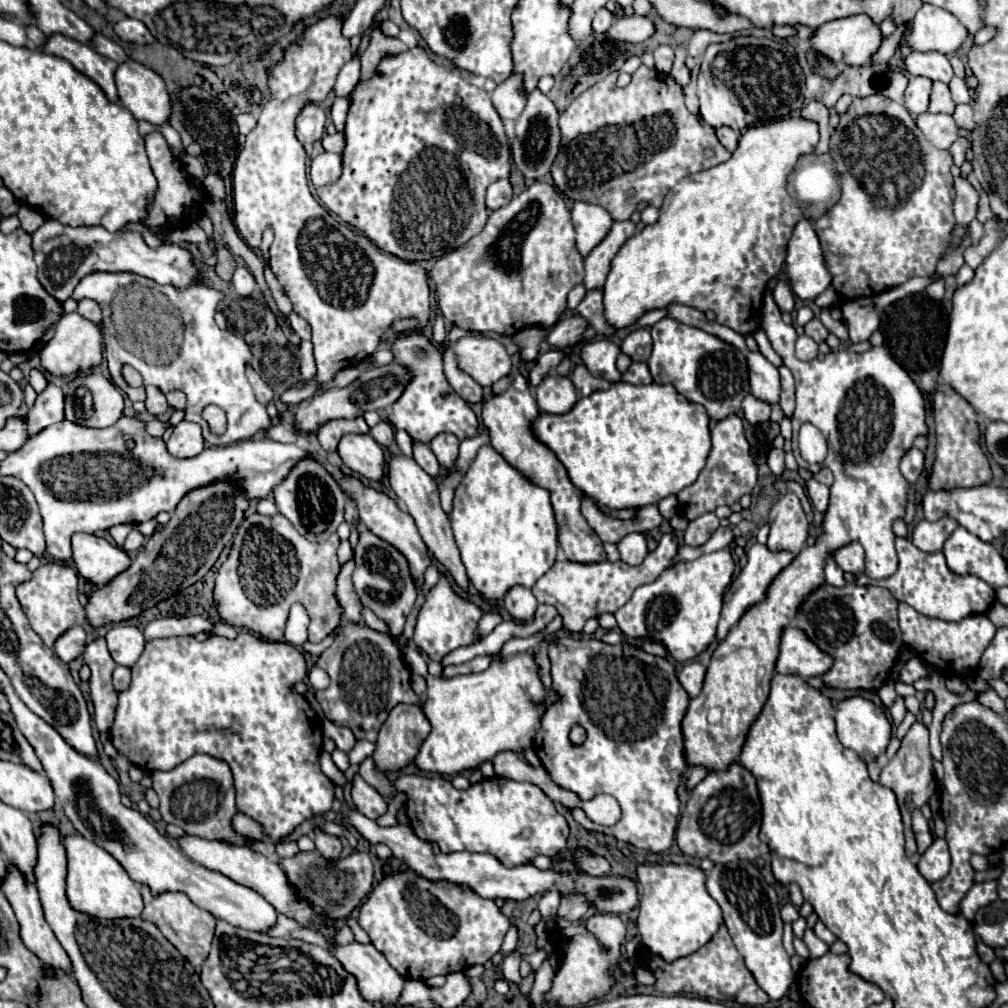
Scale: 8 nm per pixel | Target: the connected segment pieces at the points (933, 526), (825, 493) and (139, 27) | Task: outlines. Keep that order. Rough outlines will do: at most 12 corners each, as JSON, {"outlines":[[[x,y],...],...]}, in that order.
{"outlines":[[[942,516],[922,520],[912,542],[922,552],[940,552],[944,540],[958,528],[956,520]],[[810,478],[804,488],[812,506],[824,512],[830,496],[828,486]],[[122,18],[114,32],[134,44],[152,44],[154,36],[136,18]]]}

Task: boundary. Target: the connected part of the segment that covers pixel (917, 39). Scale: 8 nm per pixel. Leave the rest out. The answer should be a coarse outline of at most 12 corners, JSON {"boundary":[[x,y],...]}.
{"boundary":[[924,4],[906,32],[920,52],[956,52],[967,29]]}

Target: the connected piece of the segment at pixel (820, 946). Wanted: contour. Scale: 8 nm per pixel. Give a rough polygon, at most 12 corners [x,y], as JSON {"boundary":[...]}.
{"boundary":[[810,928],[804,934],[810,958],[830,950]]}

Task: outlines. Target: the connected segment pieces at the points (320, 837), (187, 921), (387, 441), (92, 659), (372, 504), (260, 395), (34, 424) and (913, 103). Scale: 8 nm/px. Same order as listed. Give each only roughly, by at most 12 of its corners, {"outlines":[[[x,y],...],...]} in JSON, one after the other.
{"outlines":[[[314,828],[316,850],[326,860],[338,860],[342,844],[338,836]],[[180,892],[152,896],[144,912],[178,952],[202,966],[216,918]],[[380,420],[370,436],[380,446],[390,446],[394,428],[386,420]],[[104,638],[90,642],[82,656],[92,670],[90,688],[96,726],[112,726],[118,692]],[[336,472],[362,524],[408,558],[416,586],[430,554],[412,516]],[[248,364],[246,376],[254,388],[256,400],[262,404],[272,402],[272,388]],[[48,384],[26,412],[28,436],[64,420],[64,394]],[[910,78],[906,108],[912,116],[928,110],[932,80]]]}

